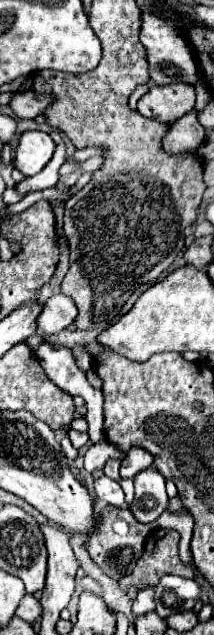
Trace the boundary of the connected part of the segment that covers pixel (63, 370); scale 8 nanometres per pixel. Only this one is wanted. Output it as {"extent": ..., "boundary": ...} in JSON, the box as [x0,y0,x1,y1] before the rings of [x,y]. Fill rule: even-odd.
{"extent":[36,340,104,442],"boundary":[[[42,340],[42,344],[36,350],[36,358],[42,364],[46,376],[62,390],[66,390],[72,396],[82,396],[86,402],[86,420],[88,420],[88,436],[90,442],[98,442],[104,438],[104,426],[102,426],[102,390],[96,390],[90,386],[86,372],[76,364],[76,358],[70,348],[54,346],[48,340]]]}

